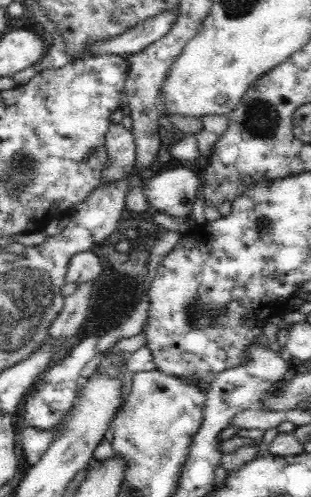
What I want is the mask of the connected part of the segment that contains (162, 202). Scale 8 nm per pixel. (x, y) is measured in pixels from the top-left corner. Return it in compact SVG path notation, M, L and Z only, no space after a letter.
M187 167L157 172L140 188L150 208L169 216L188 217L198 199L199 178Z

